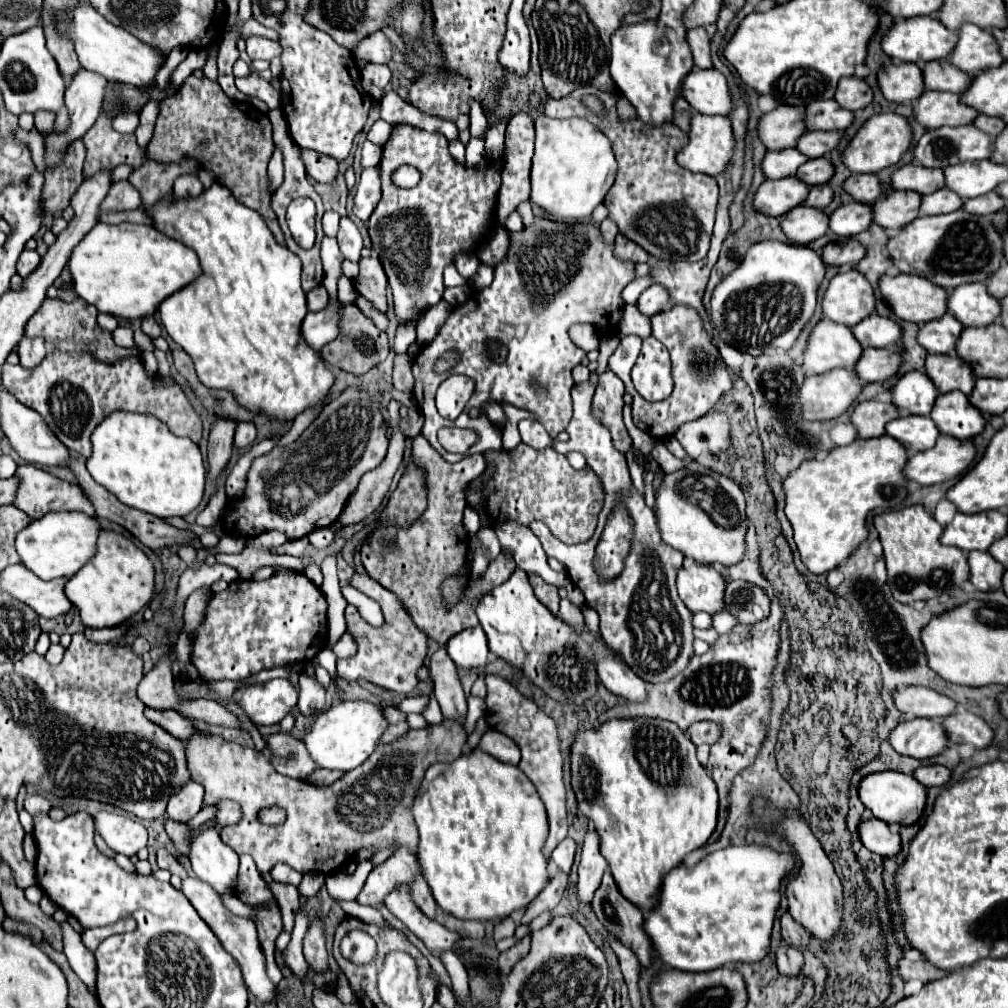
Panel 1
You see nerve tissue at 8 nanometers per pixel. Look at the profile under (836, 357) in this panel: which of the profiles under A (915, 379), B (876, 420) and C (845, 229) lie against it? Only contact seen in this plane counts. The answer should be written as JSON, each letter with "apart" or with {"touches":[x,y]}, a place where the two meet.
{"A":"apart","B":"apart","C":"apart"}

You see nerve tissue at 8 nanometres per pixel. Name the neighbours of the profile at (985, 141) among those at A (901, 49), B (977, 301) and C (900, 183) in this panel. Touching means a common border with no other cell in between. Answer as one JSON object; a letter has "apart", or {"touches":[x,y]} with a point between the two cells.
{"A":"apart","B":"apart","C":{"touches":[927,167]}}

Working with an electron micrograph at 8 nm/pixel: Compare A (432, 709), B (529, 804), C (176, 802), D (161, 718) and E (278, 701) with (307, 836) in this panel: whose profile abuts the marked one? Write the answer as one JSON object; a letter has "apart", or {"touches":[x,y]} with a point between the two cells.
{"A":{"touches":[436,723]},"B":{"touches":[416,793]},"C":{"touches":[202,786]},"D":{"touches":[191,734]},"E":"apart"}

